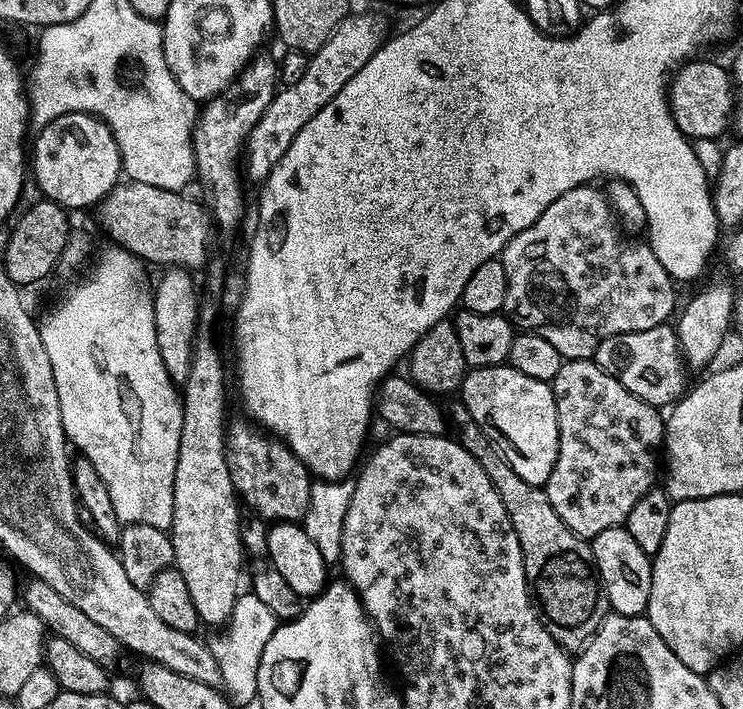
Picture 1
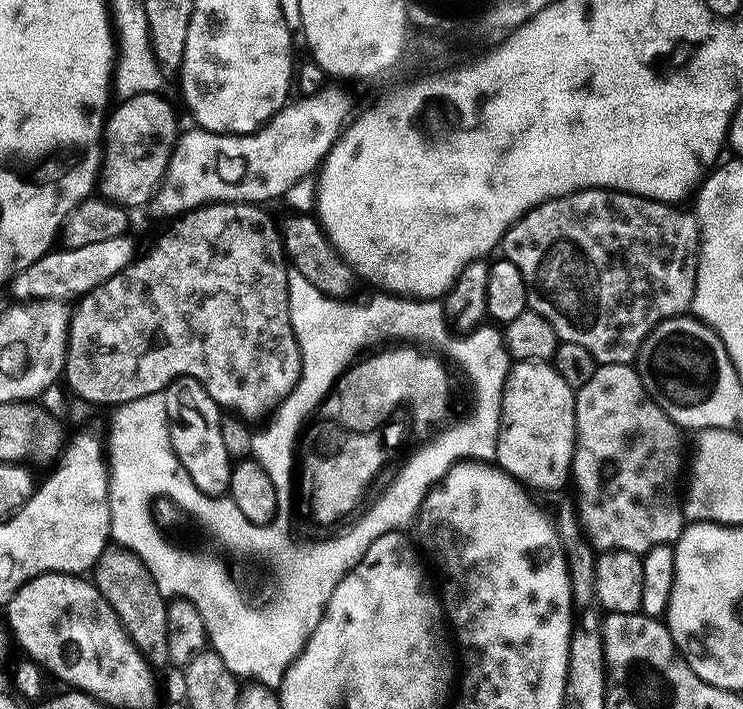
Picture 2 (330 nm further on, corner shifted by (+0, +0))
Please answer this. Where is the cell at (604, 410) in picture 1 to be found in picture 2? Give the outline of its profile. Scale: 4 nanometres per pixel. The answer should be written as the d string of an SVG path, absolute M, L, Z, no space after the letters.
M602 364L599 365L594 374L594 378L590 378L590 382L586 382L586 386L575 389L576 393L576 449L572 455L572 474L571 479L576 480L576 490L580 494L578 499L578 511L580 513L580 524L584 527L585 535L592 543L593 549L597 553L617 552L618 550L626 550L627 552L635 552L643 554L651 552L654 548L663 548L665 546L675 545L680 539L680 535L686 527L686 519L684 516L684 505L682 503L682 492L676 489L676 483L680 480L680 471L685 471L686 456L684 460L684 444L680 441L682 435L681 429L675 422L665 414L654 401L648 396L648 391L642 386L640 381L640 373L632 364Z

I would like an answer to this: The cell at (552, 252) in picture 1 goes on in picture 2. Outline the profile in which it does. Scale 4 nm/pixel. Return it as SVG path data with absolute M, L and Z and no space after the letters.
M585 188L583 192L571 192L568 196L559 196L553 200L542 202L537 208L525 212L519 220L515 220L504 233L502 241L503 259L514 262L522 274L522 282L526 282L528 306L531 311L542 314L550 326L554 326L557 337L563 342L578 342L595 358L597 365L632 364L640 355L640 348L648 335L663 323L683 316L691 309L695 292L696 264L699 262L700 224L691 211L684 206L664 204L661 200L651 200L645 196L635 196L629 192L614 192L606 188Z

